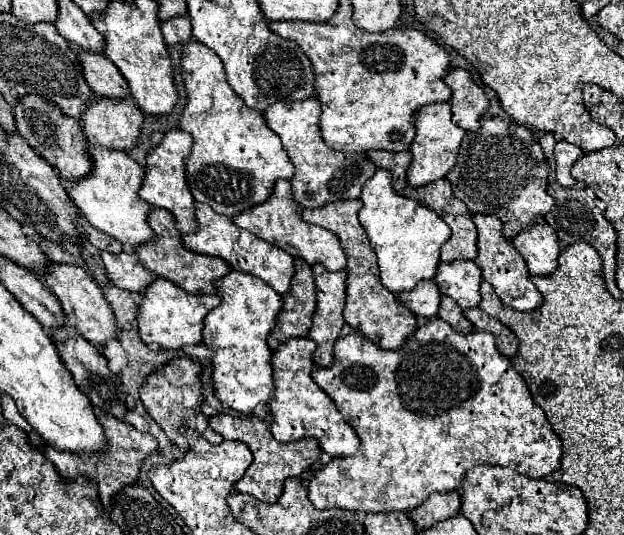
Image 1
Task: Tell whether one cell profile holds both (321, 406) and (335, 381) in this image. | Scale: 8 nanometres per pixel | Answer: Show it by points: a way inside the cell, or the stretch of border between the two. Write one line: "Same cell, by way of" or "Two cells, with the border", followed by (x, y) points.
Two cells, with the border (315, 367), (310, 374), (312, 380), (328, 394), (331, 401), (336, 405), (338, 412), (355, 430), (359, 438), (358, 451), (355, 454), (332, 458)

